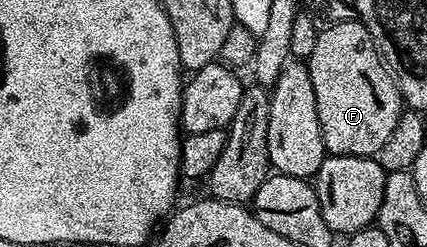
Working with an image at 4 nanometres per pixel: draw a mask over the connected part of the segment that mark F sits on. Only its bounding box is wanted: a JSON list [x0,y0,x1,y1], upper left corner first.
[307,19,403,156]

